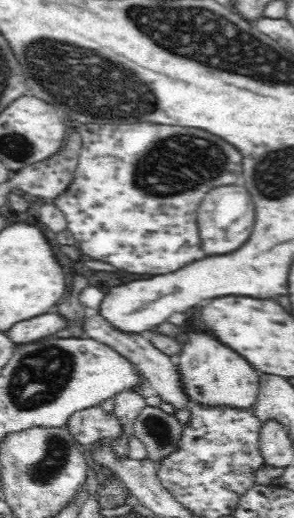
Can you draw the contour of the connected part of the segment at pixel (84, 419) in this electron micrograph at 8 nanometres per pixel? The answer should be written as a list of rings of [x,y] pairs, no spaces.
[[[90,407],[73,413],[66,426],[73,437],[86,447],[104,437],[114,440],[122,431],[116,416],[113,413],[112,415],[104,413],[100,407]]]

